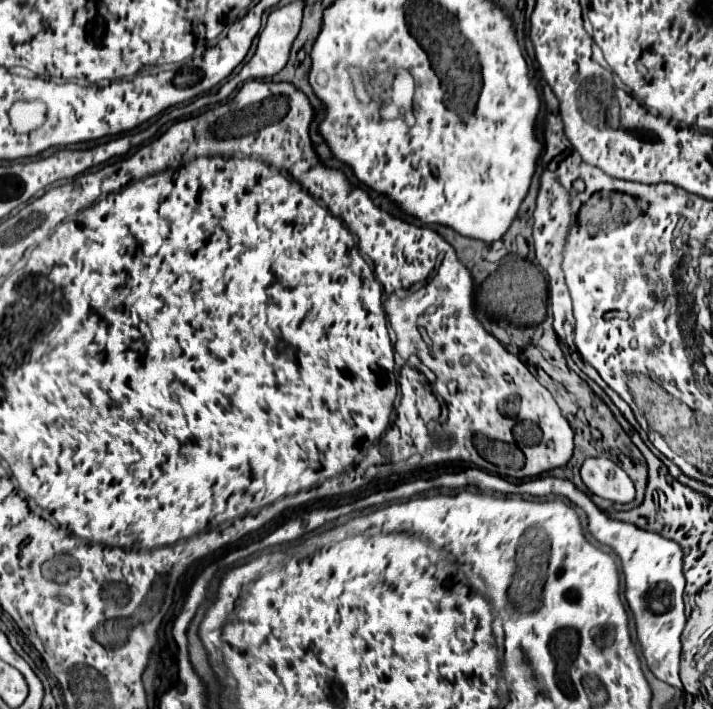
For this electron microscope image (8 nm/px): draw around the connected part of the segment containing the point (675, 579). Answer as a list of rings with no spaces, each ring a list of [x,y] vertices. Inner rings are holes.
[[[467,469],[461,475],[457,475],[457,481],[453,487],[475,487],[479,491],[495,491],[505,495],[531,495],[535,497],[547,497],[557,495],[569,499],[573,505],[581,507],[589,517],[589,533],[603,545],[611,547],[623,563],[625,573],[625,597],[629,603],[629,609],[635,615],[635,629],[637,629],[637,641],[641,645],[643,659],[647,667],[653,671],[653,675],[665,683],[671,683],[677,689],[681,687],[679,681],[679,655],[681,655],[681,631],[685,627],[685,613],[683,613],[683,587],[685,577],[681,571],[683,565],[683,553],[681,547],[675,541],[669,541],[653,531],[637,529],[635,525],[629,525],[625,521],[609,519],[583,491],[579,491],[571,481],[557,479],[557,477],[539,477],[525,483],[509,483],[497,475],[485,473],[481,469]]]

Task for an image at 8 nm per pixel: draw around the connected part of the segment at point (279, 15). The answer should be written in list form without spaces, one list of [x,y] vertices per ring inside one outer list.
[[[293,1],[293,3],[285,5],[285,7],[275,9],[275,11],[267,17],[267,25],[265,25],[265,29],[263,29],[261,35],[259,35],[259,45],[257,45],[255,55],[241,67],[241,71],[239,71],[231,81],[227,81],[227,83],[219,89],[219,93],[215,93],[215,95],[205,95],[205,99],[203,99],[205,105],[213,105],[213,103],[227,100],[229,95],[239,87],[239,83],[245,83],[245,81],[249,81],[249,79],[265,79],[265,77],[273,77],[275,73],[279,73],[279,71],[285,67],[285,63],[287,63],[287,59],[289,59],[291,45],[293,45],[293,41],[295,41],[295,37],[297,37],[297,33],[299,33],[301,13],[303,13],[303,3],[301,3],[301,1]]]

